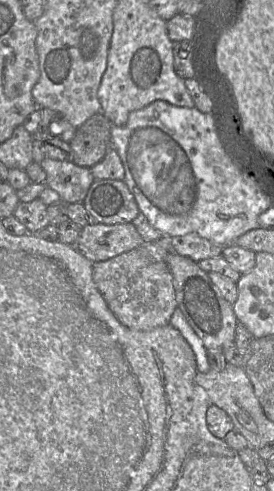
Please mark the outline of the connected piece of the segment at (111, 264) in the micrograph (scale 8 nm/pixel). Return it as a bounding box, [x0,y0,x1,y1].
[92,247,178,331]

